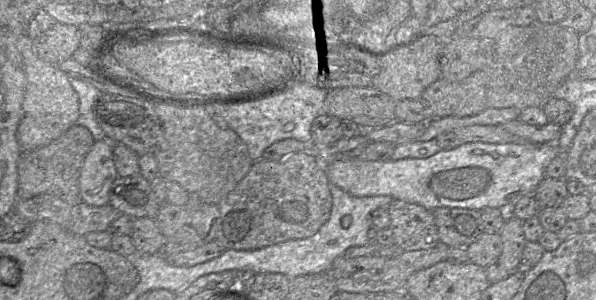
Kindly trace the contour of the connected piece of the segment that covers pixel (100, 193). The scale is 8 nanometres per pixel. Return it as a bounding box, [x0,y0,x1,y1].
[79,137,119,207]

